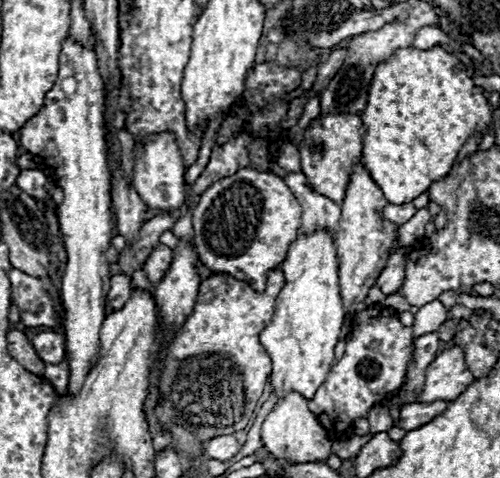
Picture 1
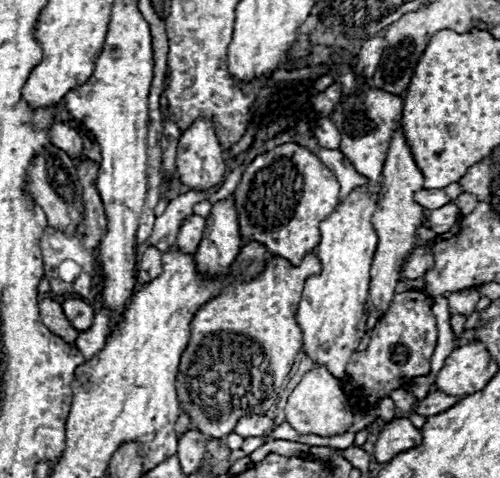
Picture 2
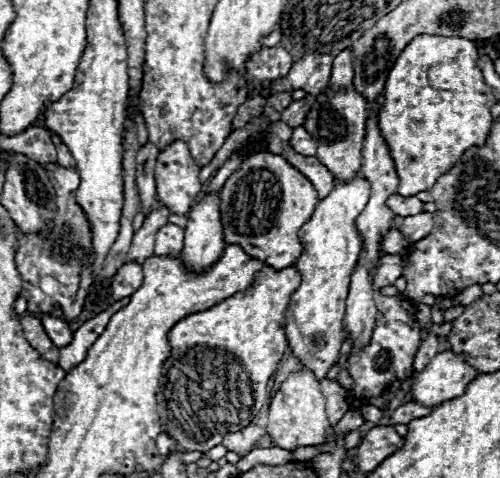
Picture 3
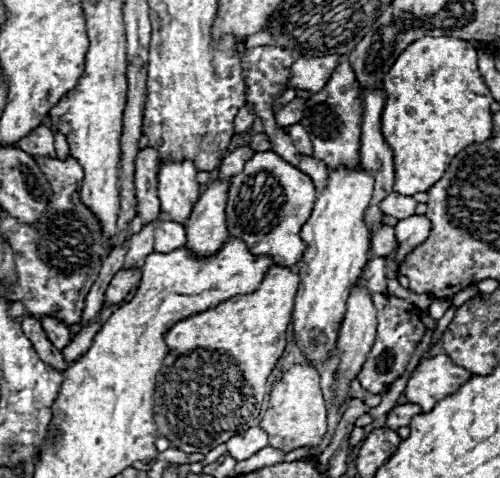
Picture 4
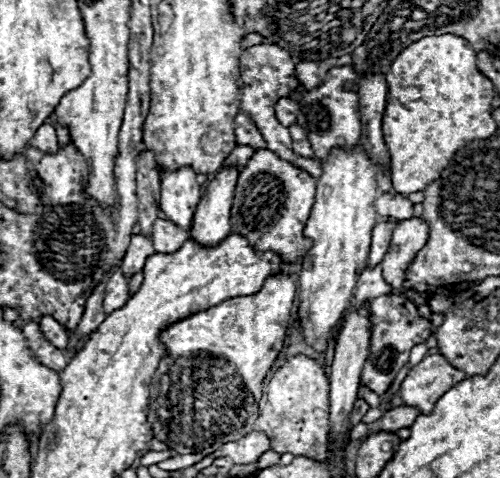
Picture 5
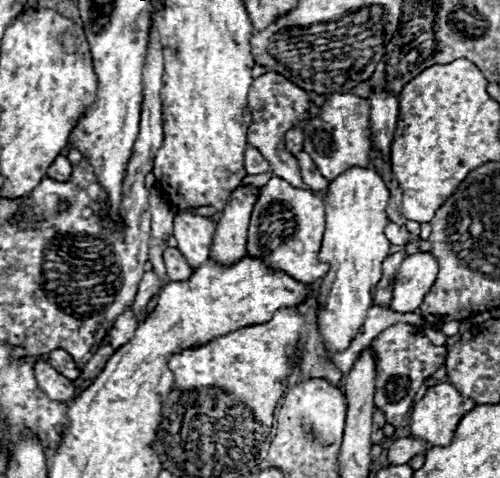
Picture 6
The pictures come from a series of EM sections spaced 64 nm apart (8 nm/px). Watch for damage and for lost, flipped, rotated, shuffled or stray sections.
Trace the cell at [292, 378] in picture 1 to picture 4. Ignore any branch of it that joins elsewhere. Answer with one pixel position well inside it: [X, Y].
[337, 249]

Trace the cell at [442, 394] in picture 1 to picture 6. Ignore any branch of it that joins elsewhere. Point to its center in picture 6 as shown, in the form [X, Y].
[434, 419]

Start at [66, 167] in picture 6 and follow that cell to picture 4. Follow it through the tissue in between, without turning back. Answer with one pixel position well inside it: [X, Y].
[39, 142]

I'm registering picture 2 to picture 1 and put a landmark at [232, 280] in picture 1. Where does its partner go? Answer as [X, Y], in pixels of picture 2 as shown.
[266, 256]

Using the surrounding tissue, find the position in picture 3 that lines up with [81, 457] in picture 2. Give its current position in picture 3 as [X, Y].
[65, 472]

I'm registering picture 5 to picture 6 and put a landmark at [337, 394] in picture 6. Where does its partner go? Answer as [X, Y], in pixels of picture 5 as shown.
[324, 365]

